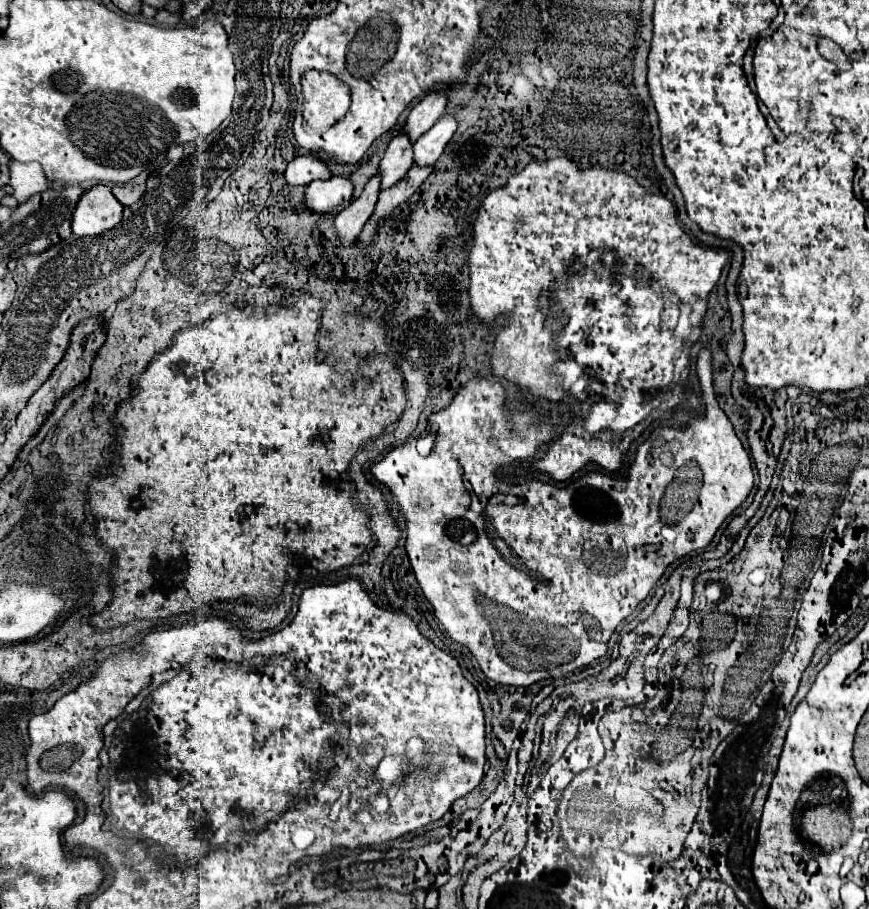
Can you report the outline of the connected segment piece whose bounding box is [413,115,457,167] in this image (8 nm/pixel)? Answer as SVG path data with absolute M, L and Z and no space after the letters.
M451 115L441 117L427 133L423 133L417 143L413 145L413 153L415 153L415 165L419 167L427 167L427 165L435 165L435 161L441 157L445 145L449 143L449 139L453 137L457 129L457 123Z

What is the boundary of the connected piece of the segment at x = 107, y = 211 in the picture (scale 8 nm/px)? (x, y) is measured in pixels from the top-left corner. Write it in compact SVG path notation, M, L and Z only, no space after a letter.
M93 185L85 191L73 213L73 233L75 235L99 235L109 231L121 221L123 207L113 199L107 185Z

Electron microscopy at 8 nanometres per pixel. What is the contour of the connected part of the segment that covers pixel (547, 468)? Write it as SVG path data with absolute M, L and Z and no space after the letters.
M627 431L621 438L619 445L613 445L611 441L607 441L605 437L601 435L593 435L591 439L585 439L581 435L575 435L575 433L563 433L559 439L553 441L553 451L547 451L547 455L543 459L539 459L535 463L535 467L543 473L551 473L553 479L557 481L565 481L569 479L575 471L579 471L587 461L595 461L599 463L601 467L609 469L609 471L617 471L619 465L621 465L621 457L625 455L627 447L631 443L631 431Z

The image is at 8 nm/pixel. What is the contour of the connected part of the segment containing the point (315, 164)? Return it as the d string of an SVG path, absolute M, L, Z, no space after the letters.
M315 153L295 157L285 169L285 181L291 187L307 185L315 179L329 179L329 177L331 177L329 169L325 167L325 163Z

